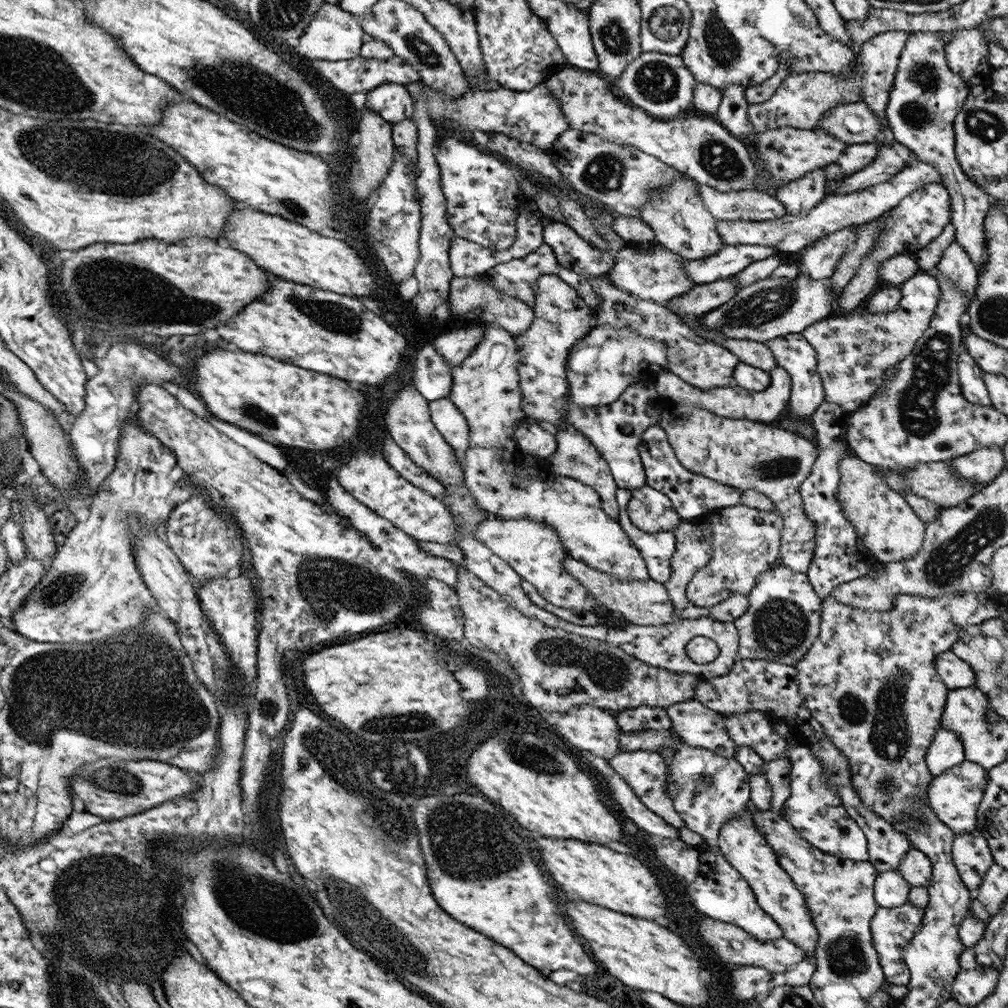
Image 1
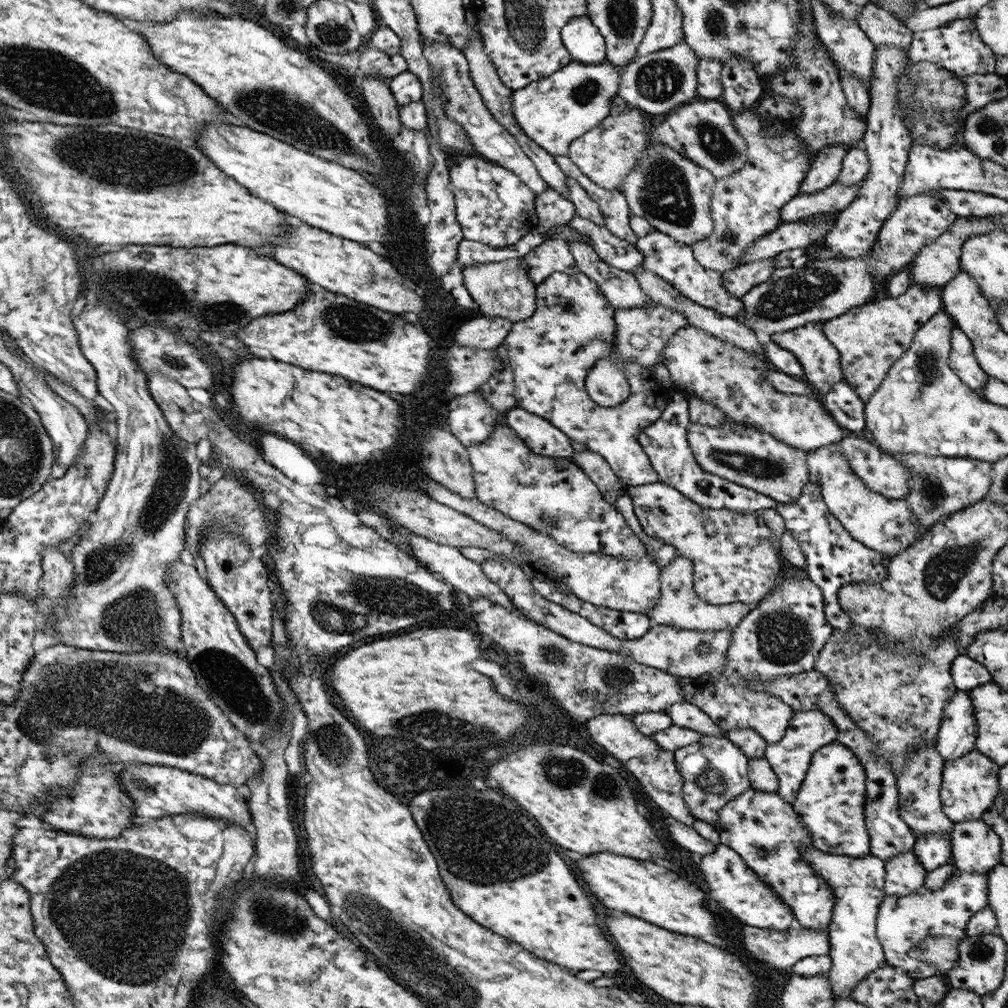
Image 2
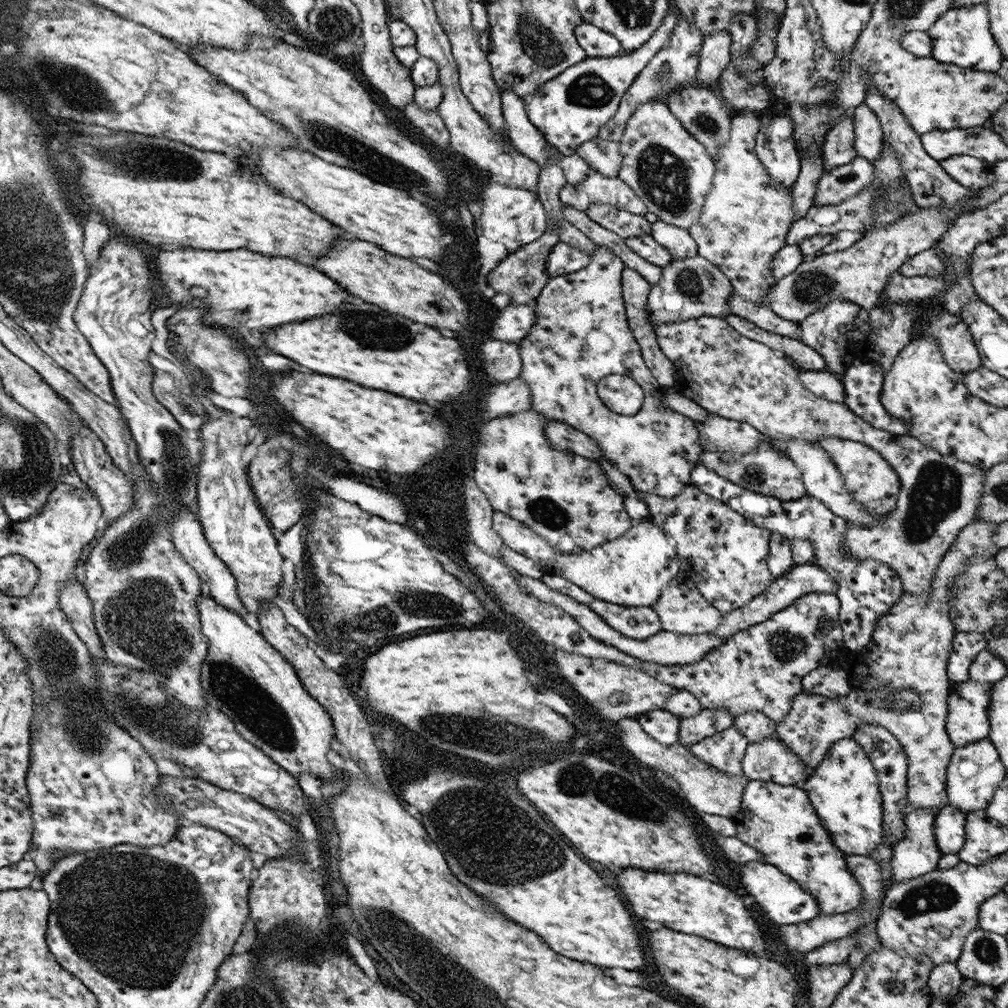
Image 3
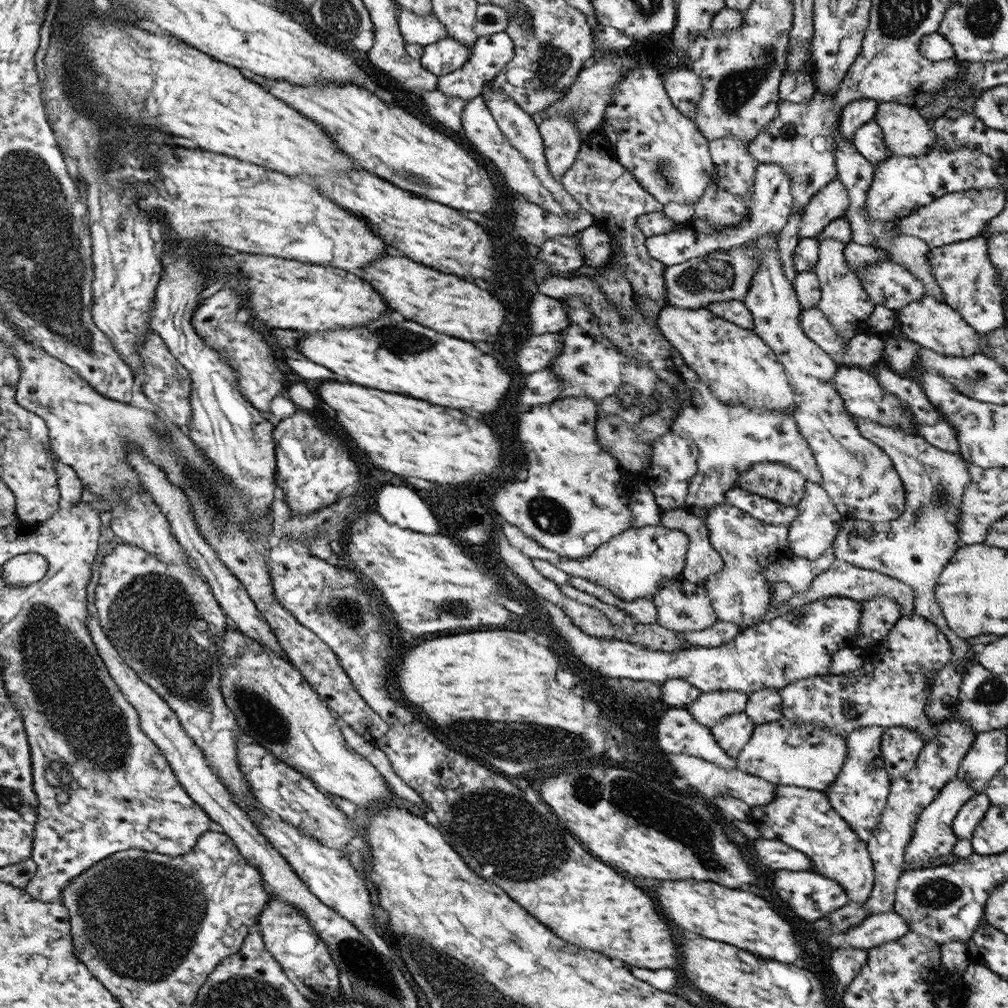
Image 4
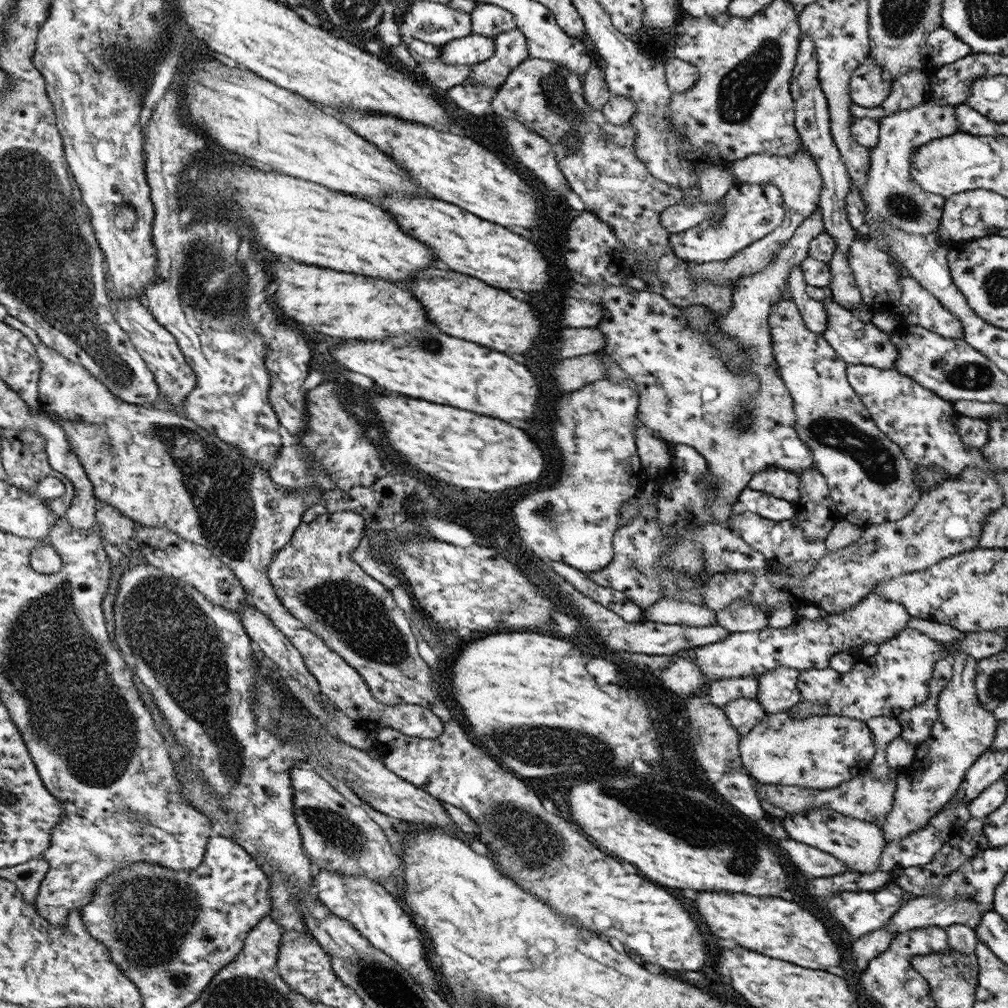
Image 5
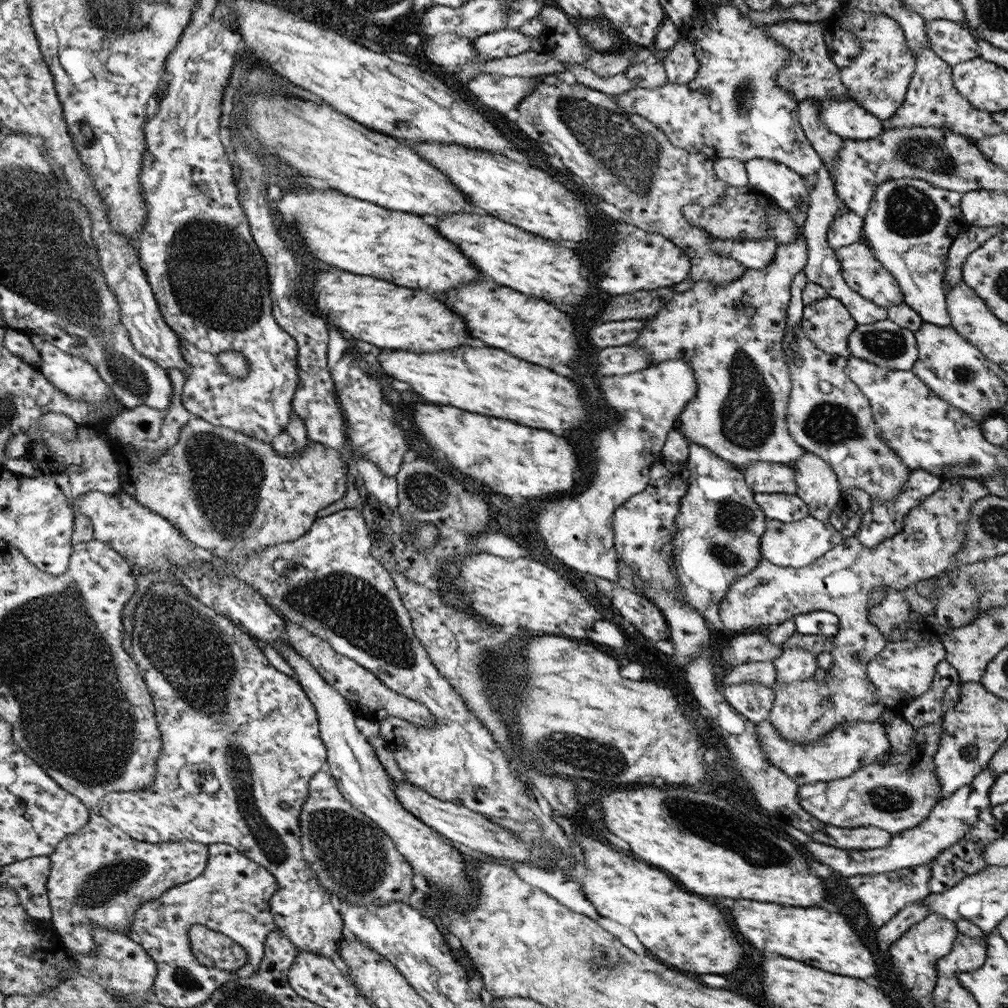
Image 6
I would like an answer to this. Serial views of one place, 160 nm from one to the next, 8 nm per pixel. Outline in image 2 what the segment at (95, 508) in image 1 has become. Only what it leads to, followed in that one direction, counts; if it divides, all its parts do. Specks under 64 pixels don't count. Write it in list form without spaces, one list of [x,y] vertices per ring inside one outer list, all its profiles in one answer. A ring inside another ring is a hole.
[[[97,297],[97,302],[91,310],[84,311],[76,315],[75,318],[75,330],[79,332],[80,346],[83,346],[83,351],[86,357],[91,361],[92,366],[96,367],[99,371],[99,391],[104,395],[104,398],[112,404],[114,408],[114,416],[117,424],[115,446],[118,448],[118,452],[115,453],[115,473],[111,478],[107,486],[107,492],[100,502],[99,508],[96,509],[96,514],[91,514],[92,522],[86,529],[76,538],[71,551],[68,556],[71,557],[71,563],[75,567],[74,581],[75,588],[67,596],[67,603],[65,604],[65,613],[60,616],[56,612],[56,608],[52,608],[55,613],[56,625],[52,625],[53,637],[68,646],[75,646],[79,649],[86,650],[101,650],[112,652],[125,652],[125,653],[140,653],[140,652],[152,652],[152,650],[168,649],[173,653],[180,653],[183,657],[186,657],[184,651],[182,651],[182,609],[180,609],[178,598],[175,598],[175,593],[168,587],[170,582],[170,566],[174,561],[180,561],[180,552],[184,550],[186,545],[186,532],[185,526],[190,514],[191,502],[198,500],[202,496],[201,492],[201,477],[199,474],[199,468],[202,462],[196,457],[196,443],[186,442],[180,438],[179,435],[171,429],[170,423],[166,419],[166,415],[163,414],[162,407],[155,401],[150,393],[149,382],[147,375],[143,370],[139,369],[139,363],[135,361],[135,349],[131,346],[132,342],[128,344],[128,330],[120,324],[124,322],[120,316],[116,316],[114,312],[110,312],[110,308],[106,304],[100,304],[100,301],[106,301],[105,297]]]

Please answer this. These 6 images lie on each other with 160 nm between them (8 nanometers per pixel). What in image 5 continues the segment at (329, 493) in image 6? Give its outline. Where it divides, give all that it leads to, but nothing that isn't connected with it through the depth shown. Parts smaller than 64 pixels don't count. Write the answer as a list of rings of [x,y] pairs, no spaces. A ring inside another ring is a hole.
[[[8,315],[5,320],[10,326],[22,331],[26,334],[33,342],[36,344],[42,363],[42,378],[39,386],[40,389],[40,400],[41,400],[41,410],[47,412],[52,420],[59,422],[61,427],[65,430],[67,434],[67,439],[70,443],[71,451],[77,456],[79,461],[83,464],[84,470],[92,483],[93,495],[100,502],[111,503],[112,506],[119,507],[124,515],[128,518],[134,519],[136,522],[142,525],[148,525],[149,527],[168,527],[171,531],[180,535],[180,538],[189,540],[192,543],[199,544],[204,548],[207,548],[216,558],[219,558],[233,573],[234,576],[240,581],[240,584],[244,587],[247,594],[247,600],[249,604],[255,606],[259,611],[263,611],[265,615],[274,623],[276,627],[279,627],[281,631],[295,645],[295,647],[300,651],[300,654],[306,659],[306,665],[308,669],[312,672],[312,675],[319,680],[321,688],[323,688],[324,697],[328,698],[328,701],[333,703],[340,711],[344,713],[347,717],[350,717],[356,724],[359,724],[362,729],[369,732],[378,731],[380,728],[385,726],[395,727],[396,730],[403,731],[404,734],[411,735],[412,737],[424,738],[424,739],[434,739],[440,737],[443,733],[443,722],[440,718],[436,717],[430,709],[418,705],[384,705],[380,703],[380,700],[376,696],[372,695],[372,690],[368,687],[367,680],[360,675],[360,672],[355,669],[350,663],[346,661],[341,655],[336,654],[331,647],[327,645],[317,635],[315,632],[308,630],[307,626],[295,615],[291,613],[282,603],[282,599],[279,597],[278,592],[275,590],[274,584],[271,582],[270,576],[267,574],[267,570],[270,568],[271,562],[275,558],[275,554],[279,552],[283,546],[288,545],[292,538],[294,538],[295,530],[303,524],[303,514],[306,512],[308,507],[319,501],[320,498],[329,497],[329,493],[325,492],[322,487],[317,488],[317,486],[311,486],[311,488],[305,488],[305,490],[287,490],[283,486],[279,486],[271,478],[271,472],[265,470],[262,466],[258,465],[258,462],[254,462],[251,458],[248,458],[243,451],[239,449],[238,446],[232,446],[227,442],[224,442],[219,435],[212,434],[211,431],[204,430],[200,428],[198,423],[192,422],[186,416],[181,417],[176,413],[171,413],[170,411],[160,410],[152,406],[138,406],[132,403],[124,402],[120,399],[105,383],[100,382],[99,379],[95,377],[87,369],[87,367],[82,366],[80,363],[72,362],[65,355],[60,354],[59,351],[54,350],[52,347],[44,343],[44,340],[40,338],[39,333],[32,329],[32,326],[28,326],[28,323],[22,322],[19,318],[15,316]]]

